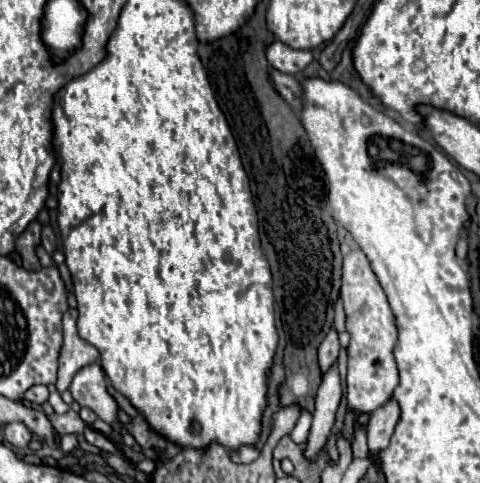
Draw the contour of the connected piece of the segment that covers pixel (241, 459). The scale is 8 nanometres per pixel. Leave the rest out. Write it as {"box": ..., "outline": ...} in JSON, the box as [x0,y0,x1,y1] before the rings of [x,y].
{"box":[230,447,260,463],"outline":[[[242,447],[242,449],[238,449],[236,453],[230,453],[230,455],[232,455],[234,463],[252,463],[260,455],[260,451],[254,449],[254,447]]]}

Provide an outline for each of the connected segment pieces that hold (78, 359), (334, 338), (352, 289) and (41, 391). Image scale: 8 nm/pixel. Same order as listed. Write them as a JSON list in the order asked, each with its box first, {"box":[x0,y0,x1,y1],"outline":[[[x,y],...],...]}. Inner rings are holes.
[{"box":[56,309,100,393],"outline":[[[68,309],[64,313],[64,319],[62,319],[64,345],[62,345],[62,351],[60,351],[60,369],[58,369],[58,381],[56,381],[56,389],[60,393],[64,393],[70,387],[74,375],[82,367],[96,363],[98,357],[100,357],[100,353],[94,345],[80,339],[80,335],[76,331],[76,317],[78,317],[78,311]]]},{"box":[318,329,340,371],"outline":[[[330,329],[330,333],[326,335],[326,339],[322,341],[322,345],[318,347],[318,365],[320,365],[320,371],[328,371],[336,359],[338,359],[338,351],[340,351],[340,345],[338,345],[338,333],[334,329]]]},{"box":[340,249,398,435],"outline":[[[362,249],[350,251],[344,257],[340,297],[344,301],[344,311],[346,311],[346,331],[350,333],[346,399],[348,399],[348,409],[352,409],[352,413],[356,415],[354,419],[354,435],[356,435],[360,427],[364,429],[368,427],[366,423],[362,425],[358,417],[364,413],[372,415],[392,397],[392,391],[396,389],[398,367],[394,359],[394,345],[398,339],[398,327],[396,327],[396,317],[392,315],[392,309],[384,295],[384,289],[376,279]]]},{"box":[24,385,48,405],"outline":[[[36,385],[36,387],[30,387],[26,393],[24,393],[24,399],[34,403],[34,405],[42,405],[46,399],[48,399],[48,389],[46,385]]]}]

